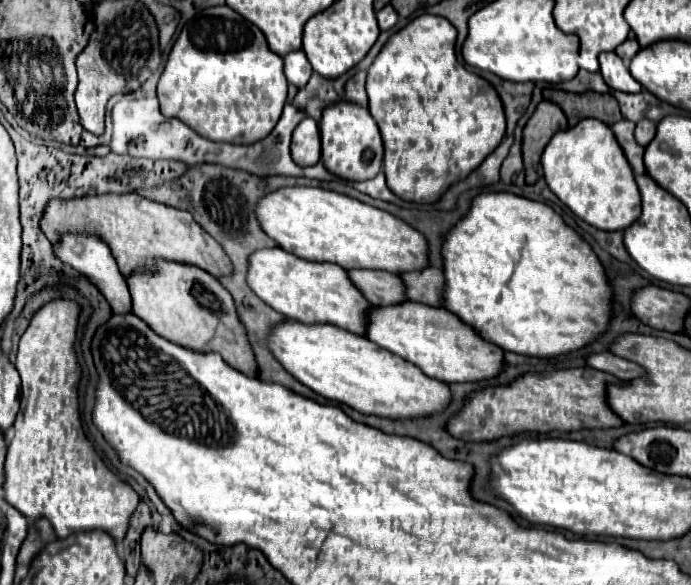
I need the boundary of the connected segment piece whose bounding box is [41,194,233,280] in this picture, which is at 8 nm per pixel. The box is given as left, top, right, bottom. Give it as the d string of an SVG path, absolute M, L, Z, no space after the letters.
M105 194L67 202L51 200L41 220L41 230L51 244L57 244L63 232L97 236L109 246L111 256L115 258L125 280L127 276L131 276L131 272L137 270L155 272L157 260L197 266L215 278L231 276L233 272L231 260L227 260L223 248L217 244L217 240L211 238L211 234L203 232L203 228L193 220L189 212L147 200L139 194Z

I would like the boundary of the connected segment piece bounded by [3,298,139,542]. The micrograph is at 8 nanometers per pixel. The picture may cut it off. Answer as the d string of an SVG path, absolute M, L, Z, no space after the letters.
M51 300L35 312L19 340L15 366L21 374L21 406L9 440L3 492L29 522L45 516L59 538L67 538L75 530L105 528L121 542L139 496L105 466L81 428L77 400L81 368L75 354L79 314L77 302Z

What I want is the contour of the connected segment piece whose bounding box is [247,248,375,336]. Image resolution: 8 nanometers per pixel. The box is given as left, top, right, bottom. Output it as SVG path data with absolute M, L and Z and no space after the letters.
M281 248L257 250L255 254L251 254L247 282L265 304L269 304L289 320L305 324L333 324L357 336L365 336L363 312L367 312L367 308L375 308L359 290L355 290L355 284L351 284L349 272L345 268L337 264L309 262Z

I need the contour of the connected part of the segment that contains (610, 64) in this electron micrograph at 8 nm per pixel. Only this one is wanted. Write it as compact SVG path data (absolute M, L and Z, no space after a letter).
M601 52L599 54L599 72L603 74L603 80L609 88L621 90L621 92L639 92L639 82L631 76L627 66L621 62L621 58L615 52Z

